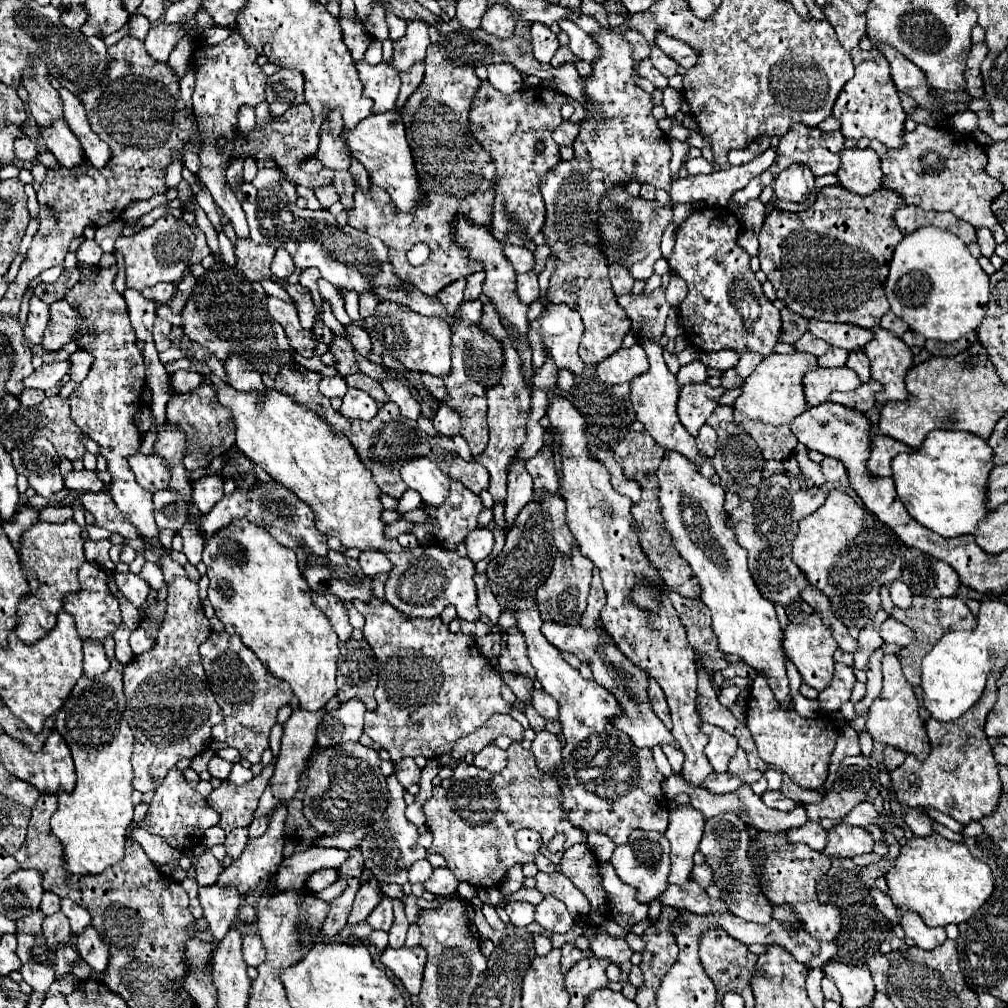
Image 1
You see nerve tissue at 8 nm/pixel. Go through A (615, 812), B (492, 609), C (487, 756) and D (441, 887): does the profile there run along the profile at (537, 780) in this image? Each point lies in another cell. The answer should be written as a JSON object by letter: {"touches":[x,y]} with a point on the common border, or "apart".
{"A":{"touches":[563,810]},"B":"apart","C":{"touches":[494,771]},"D":{"touches":[453,872]}}

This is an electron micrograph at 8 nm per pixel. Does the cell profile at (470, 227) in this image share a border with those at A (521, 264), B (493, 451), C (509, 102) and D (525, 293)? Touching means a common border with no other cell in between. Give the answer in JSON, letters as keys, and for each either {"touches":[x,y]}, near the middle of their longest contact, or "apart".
{"A":{"touches":[508,259]},"B":{"touches":[497,314]},"C":{"touches":[494,237]},"D":{"touches":[518,293]}}

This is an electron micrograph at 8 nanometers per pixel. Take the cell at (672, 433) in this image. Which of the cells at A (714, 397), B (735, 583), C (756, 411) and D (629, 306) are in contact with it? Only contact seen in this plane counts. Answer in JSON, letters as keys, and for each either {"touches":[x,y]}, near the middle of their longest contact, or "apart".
{"A":{"touches":[679,418]},"B":{"touches":[684,456]},"C":"apart","D":{"touches":[650,341]}}

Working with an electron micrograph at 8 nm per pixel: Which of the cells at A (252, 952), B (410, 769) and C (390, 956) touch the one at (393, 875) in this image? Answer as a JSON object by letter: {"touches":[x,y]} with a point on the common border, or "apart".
{"A":"apart","B":{"touches":[399,781]},"C":"apart"}

